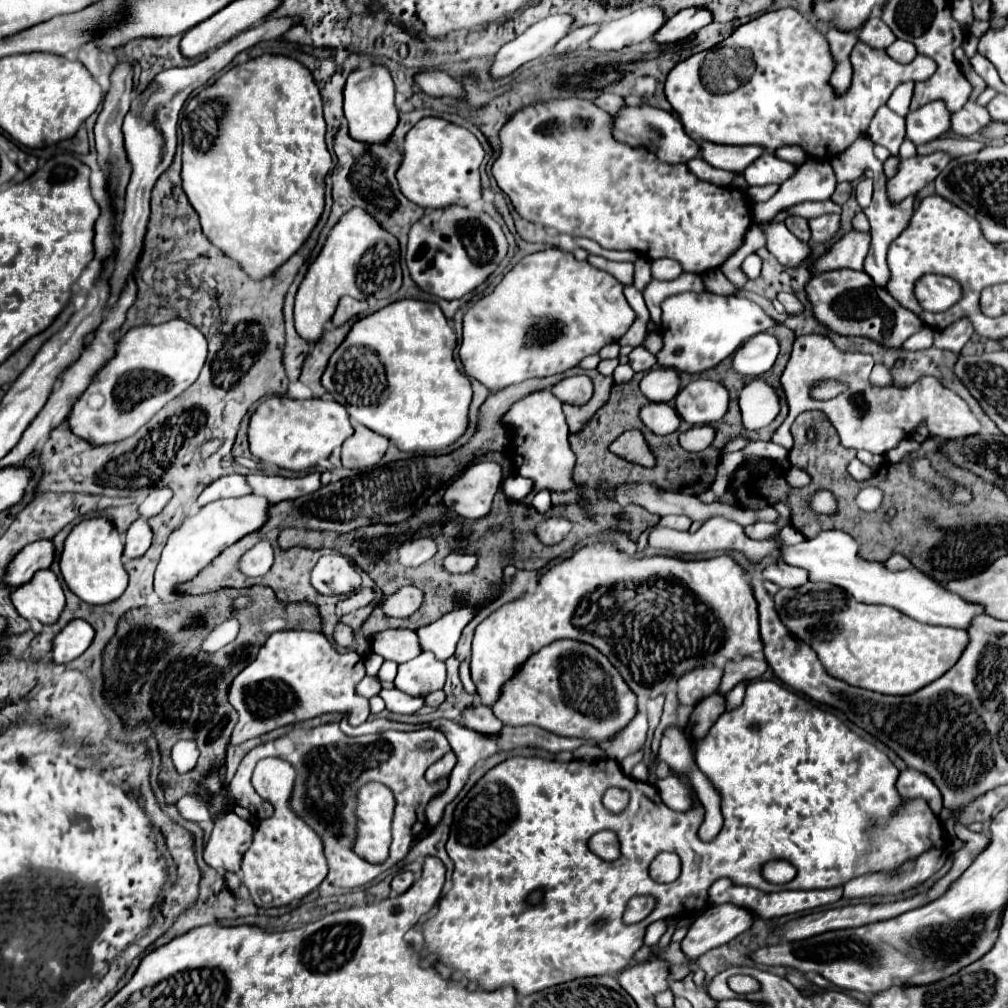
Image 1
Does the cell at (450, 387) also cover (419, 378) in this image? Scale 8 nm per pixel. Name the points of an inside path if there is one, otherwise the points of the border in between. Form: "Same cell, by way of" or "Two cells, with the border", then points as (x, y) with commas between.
Same cell, by way of (438, 378)

